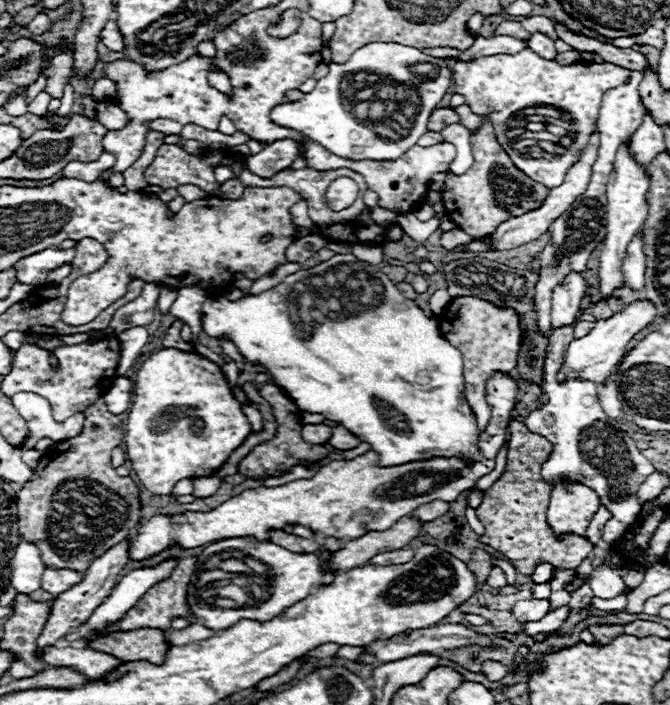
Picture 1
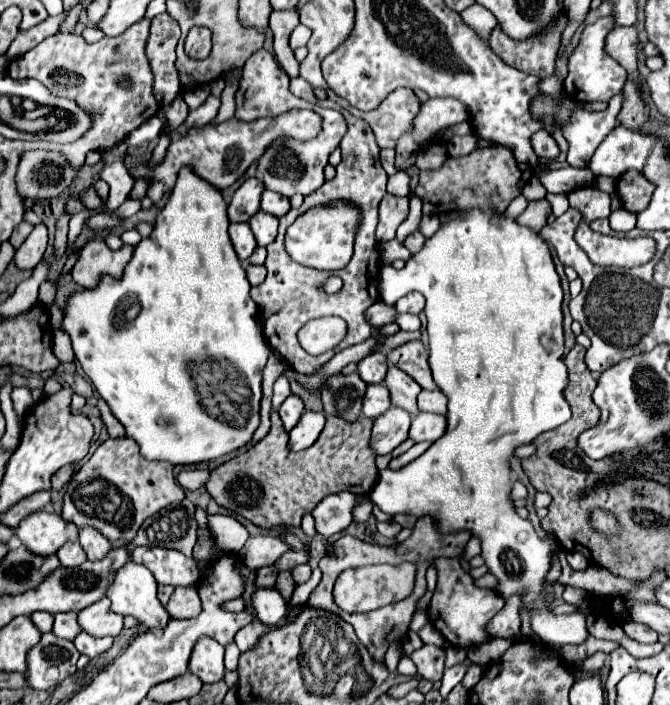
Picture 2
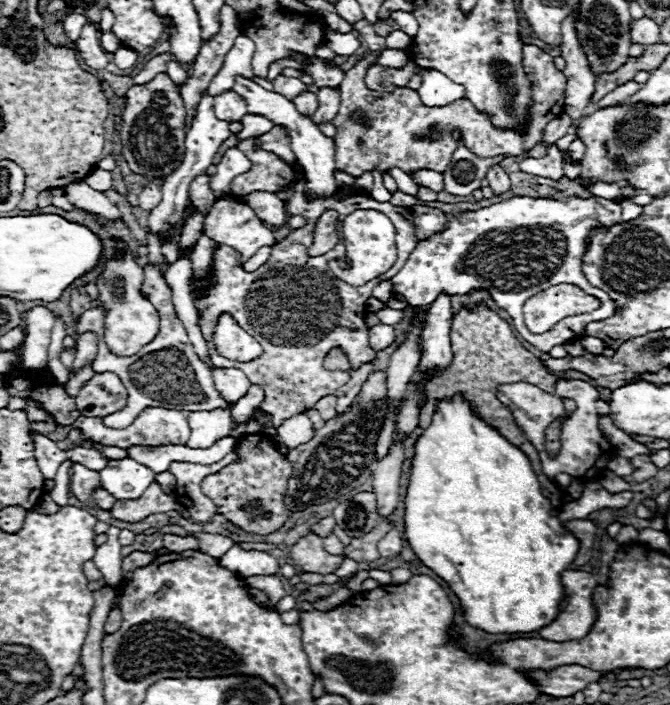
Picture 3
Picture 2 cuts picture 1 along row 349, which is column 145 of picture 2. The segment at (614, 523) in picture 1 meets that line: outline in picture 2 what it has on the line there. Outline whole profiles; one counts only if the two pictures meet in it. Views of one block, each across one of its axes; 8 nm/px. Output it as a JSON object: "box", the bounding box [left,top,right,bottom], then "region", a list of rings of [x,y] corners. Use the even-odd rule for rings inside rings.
{"box":[132,548,200,586],"region":[[[134,548],[132,560],[146,566],[158,584],[194,586],[200,580],[200,570],[192,558],[168,548]]]}

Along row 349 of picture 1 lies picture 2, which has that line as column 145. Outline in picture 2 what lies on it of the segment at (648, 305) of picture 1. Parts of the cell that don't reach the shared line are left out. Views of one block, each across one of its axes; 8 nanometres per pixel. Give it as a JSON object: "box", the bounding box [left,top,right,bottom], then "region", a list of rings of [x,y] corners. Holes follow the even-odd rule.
{"box":[106,562,170,630],"region":[[[128,562],[116,572],[116,580],[106,596],[112,600],[112,612],[130,614],[150,630],[164,628],[170,620],[166,608],[156,598],[156,580],[146,566]]]}

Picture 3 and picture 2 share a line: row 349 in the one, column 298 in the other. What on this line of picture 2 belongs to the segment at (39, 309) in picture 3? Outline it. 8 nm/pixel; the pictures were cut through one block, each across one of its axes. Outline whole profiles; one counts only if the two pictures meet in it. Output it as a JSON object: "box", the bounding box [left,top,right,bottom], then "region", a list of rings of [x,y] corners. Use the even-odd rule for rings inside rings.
{"box":[290,24,310,50],"region":[[[298,24],[298,26],[294,28],[294,32],[290,34],[290,48],[296,50],[296,48],[300,48],[300,46],[306,46],[308,38],[310,38],[310,30],[308,30],[306,26]]]}

